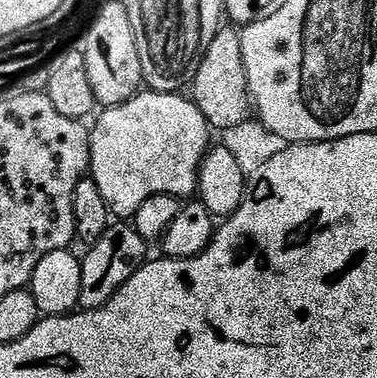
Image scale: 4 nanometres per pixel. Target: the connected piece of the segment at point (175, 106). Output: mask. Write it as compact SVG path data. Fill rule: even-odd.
M144 89L141 90L139 94L133 96L132 99L125 101L124 104L118 104L116 107L105 107L95 116L95 119L97 118L96 124L91 124L90 127L90 134L92 136L92 144L90 145L90 157L92 158L90 177L98 185L98 190L102 192L102 201L106 201L108 210L112 212L117 220L131 220L138 213L138 209L142 209L142 201L146 201L150 197L172 195L181 201L188 201L197 194L200 186L200 166L202 165L205 155L207 155L210 150L210 142L208 143L210 126L206 117L202 115L193 100L188 97L183 99L184 97L185 96L180 93Z

